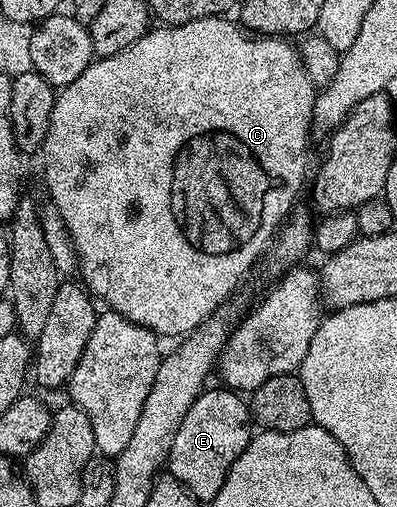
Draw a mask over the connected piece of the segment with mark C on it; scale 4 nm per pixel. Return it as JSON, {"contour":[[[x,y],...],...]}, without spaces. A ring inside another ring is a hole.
{"contour":[[[218,16],[191,20],[178,26],[158,25],[123,52],[97,58],[77,79],[71,80],[71,84],[60,87],[53,100],[43,147],[45,186],[53,201],[50,202],[52,209],[61,215],[61,224],[73,242],[80,281],[94,299],[102,298],[108,309],[158,336],[189,334],[200,322],[226,305],[229,293],[244,280],[245,273],[256,264],[265,245],[267,250],[279,227],[298,205],[297,197],[301,194],[305,169],[309,166],[309,134],[318,91],[304,68],[298,47],[281,36],[258,36],[229,20]]]}

